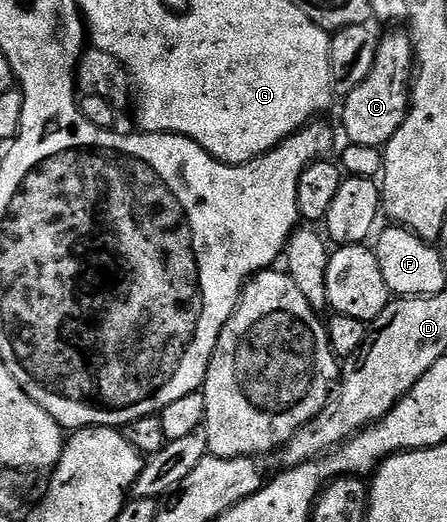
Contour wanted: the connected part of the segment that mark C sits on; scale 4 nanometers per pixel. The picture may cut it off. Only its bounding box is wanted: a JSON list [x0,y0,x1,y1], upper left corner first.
[342,28,416,147]

